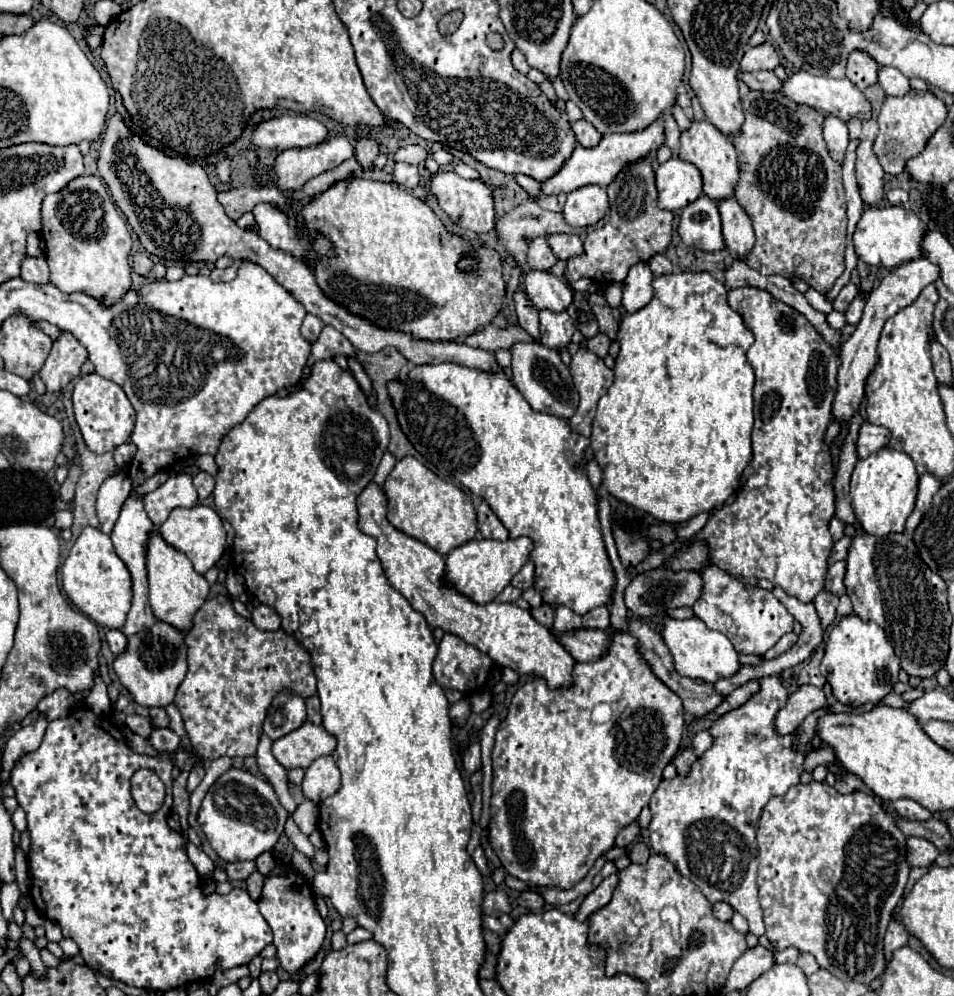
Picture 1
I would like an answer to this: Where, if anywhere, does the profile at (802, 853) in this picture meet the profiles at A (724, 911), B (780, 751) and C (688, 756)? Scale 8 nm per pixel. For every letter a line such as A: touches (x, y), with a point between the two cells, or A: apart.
A: apart
B: touches (757, 852)
C: apart

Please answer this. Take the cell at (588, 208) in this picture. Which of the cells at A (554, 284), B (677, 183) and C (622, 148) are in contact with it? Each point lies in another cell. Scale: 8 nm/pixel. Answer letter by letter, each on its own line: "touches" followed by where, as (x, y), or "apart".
A: apart
B: apart
C: touches (588, 185)

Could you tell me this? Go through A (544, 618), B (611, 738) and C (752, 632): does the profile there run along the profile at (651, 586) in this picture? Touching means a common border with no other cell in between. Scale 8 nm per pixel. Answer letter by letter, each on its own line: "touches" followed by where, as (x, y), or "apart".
A: apart
B: touches (623, 598)
C: touches (702, 589)

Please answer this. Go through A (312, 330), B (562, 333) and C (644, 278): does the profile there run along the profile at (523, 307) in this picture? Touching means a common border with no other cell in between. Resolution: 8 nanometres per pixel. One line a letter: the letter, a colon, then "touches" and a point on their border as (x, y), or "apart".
A: apart
B: touches (539, 326)
C: apart

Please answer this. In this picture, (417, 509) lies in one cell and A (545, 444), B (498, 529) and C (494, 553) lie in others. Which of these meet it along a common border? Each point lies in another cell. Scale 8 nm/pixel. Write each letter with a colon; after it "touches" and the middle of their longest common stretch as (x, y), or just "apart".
A: touches (460, 486)
B: touches (476, 519)
C: touches (461, 545)

